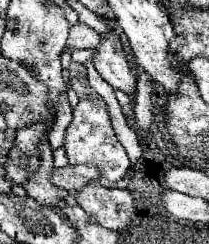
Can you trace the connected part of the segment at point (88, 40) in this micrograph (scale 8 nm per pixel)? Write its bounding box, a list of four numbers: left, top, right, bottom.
[66,22,100,48]

